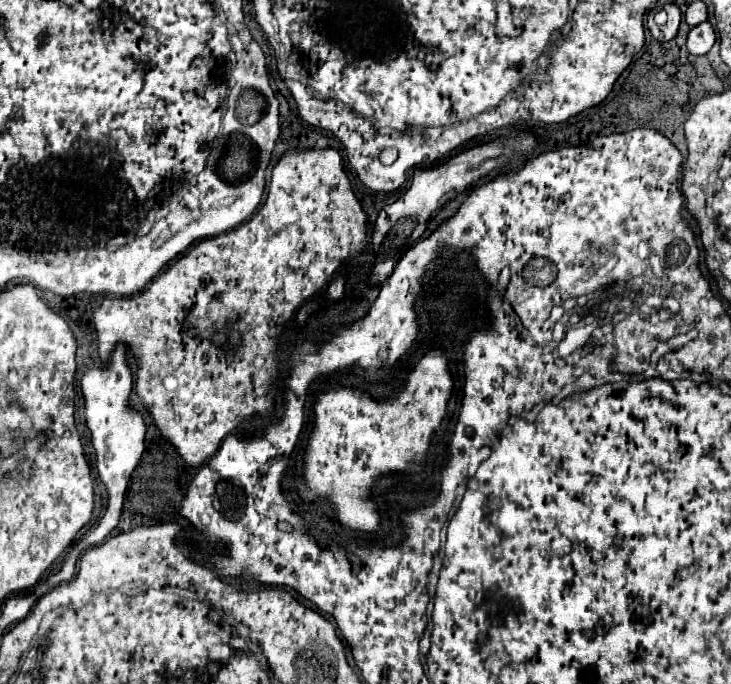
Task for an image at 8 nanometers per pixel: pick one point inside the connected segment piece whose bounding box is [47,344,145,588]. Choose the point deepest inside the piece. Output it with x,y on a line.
118,432

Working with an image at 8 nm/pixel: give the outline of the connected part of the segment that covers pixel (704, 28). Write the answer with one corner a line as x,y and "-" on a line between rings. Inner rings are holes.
703,22
703,24
689,30
689,36
687,36
689,54
705,56
713,44
715,44
715,32
709,22

